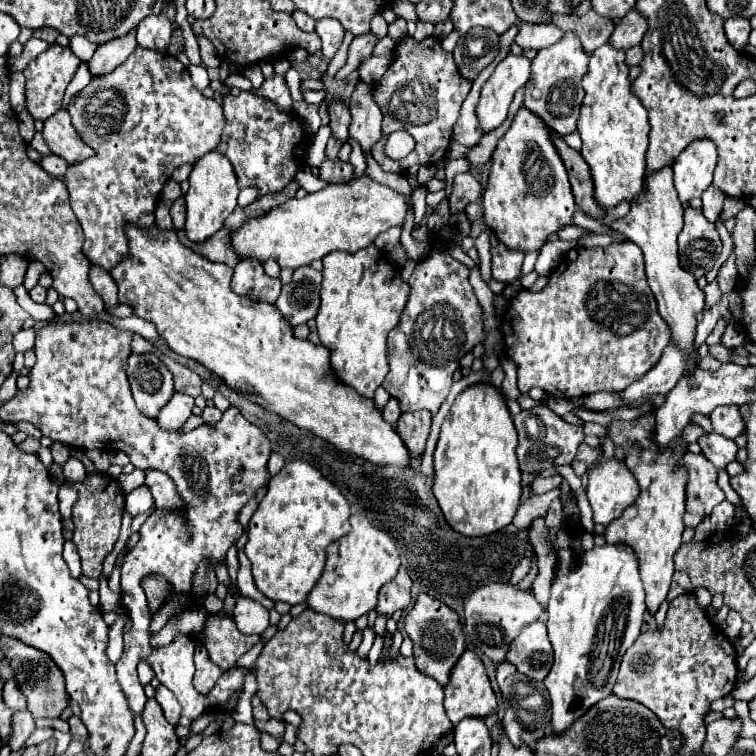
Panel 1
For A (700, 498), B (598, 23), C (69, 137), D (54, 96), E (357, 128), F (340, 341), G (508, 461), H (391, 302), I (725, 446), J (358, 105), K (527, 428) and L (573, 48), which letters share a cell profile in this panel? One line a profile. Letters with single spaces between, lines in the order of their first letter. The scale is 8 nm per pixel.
A
B
C
D
E J
F H
G
I
K
L

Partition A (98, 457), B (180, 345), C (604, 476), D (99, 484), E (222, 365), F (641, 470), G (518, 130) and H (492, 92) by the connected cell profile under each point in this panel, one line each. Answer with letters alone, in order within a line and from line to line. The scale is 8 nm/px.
A
B E
C
D
F
G
H

